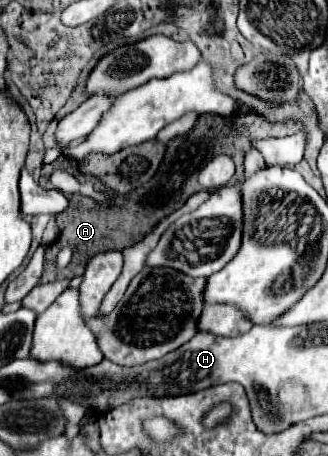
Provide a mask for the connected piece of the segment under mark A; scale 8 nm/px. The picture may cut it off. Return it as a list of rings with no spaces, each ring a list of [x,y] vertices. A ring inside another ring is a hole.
[[[244,107],[242,115],[236,115],[232,125],[226,123],[222,117],[202,115],[196,121],[196,125],[184,137],[180,135],[180,137],[176,137],[168,143],[162,165],[160,165],[158,173],[152,177],[152,181],[148,181],[144,197],[134,197],[134,203],[122,203],[122,197],[116,197],[114,217],[122,217],[122,219],[108,219],[108,205],[94,203],[94,211],[92,211],[90,197],[68,195],[70,207],[62,215],[56,217],[56,225],[58,225],[60,233],[58,233],[58,239],[54,241],[54,245],[46,247],[44,273],[40,277],[40,283],[48,283],[48,281],[54,281],[54,277],[60,277],[60,271],[56,271],[56,257],[52,257],[52,255],[56,255],[62,247],[72,249],[72,261],[70,261],[70,267],[66,269],[66,277],[72,279],[72,277],[78,277],[78,275],[84,273],[86,261],[90,257],[94,257],[96,253],[112,251],[112,249],[122,251],[128,245],[138,243],[146,233],[152,231],[152,225],[156,225],[156,221],[170,215],[174,209],[180,209],[190,195],[194,195],[196,191],[202,189],[196,181],[196,175],[210,161],[210,157],[230,155],[236,163],[236,179],[242,179],[242,175],[244,175],[242,157],[250,149],[250,139],[286,137],[286,135],[292,135],[292,133],[298,133],[296,123],[288,121],[288,123],[270,127],[262,117],[254,115],[246,107]]]

